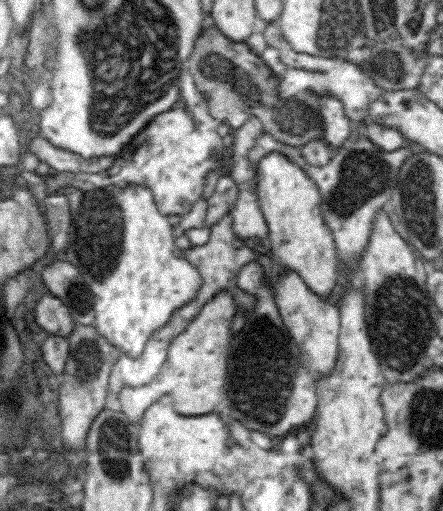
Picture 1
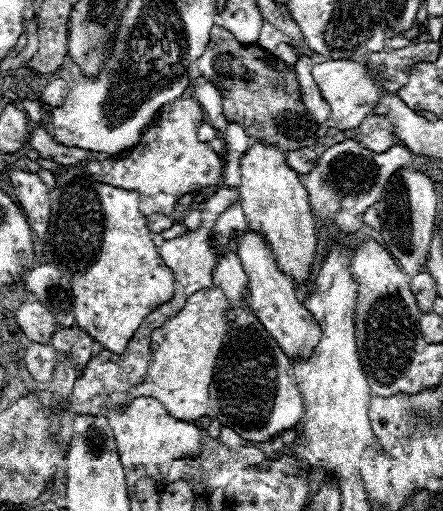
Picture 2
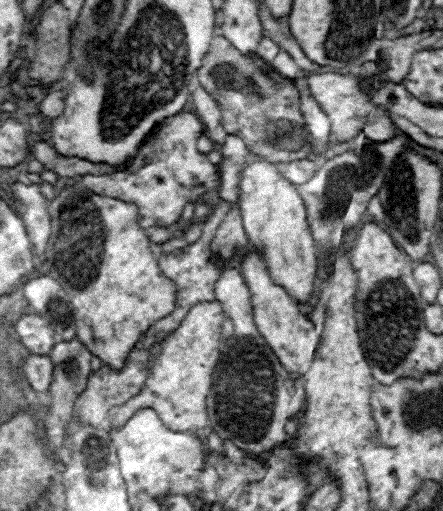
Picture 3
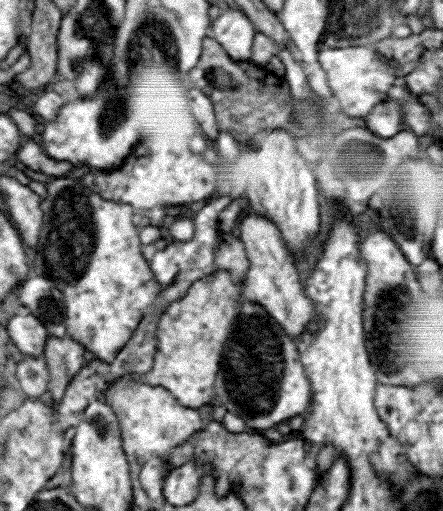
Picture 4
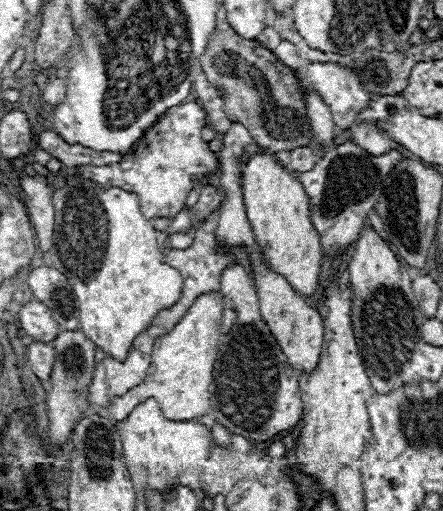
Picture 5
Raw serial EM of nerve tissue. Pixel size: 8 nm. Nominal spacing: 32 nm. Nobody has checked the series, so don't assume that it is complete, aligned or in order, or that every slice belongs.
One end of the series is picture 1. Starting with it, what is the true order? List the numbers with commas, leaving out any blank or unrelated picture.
1, 5, 3, 2, 4

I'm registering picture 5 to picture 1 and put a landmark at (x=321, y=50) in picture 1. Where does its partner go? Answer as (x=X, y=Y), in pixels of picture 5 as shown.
(x=335, y=45)

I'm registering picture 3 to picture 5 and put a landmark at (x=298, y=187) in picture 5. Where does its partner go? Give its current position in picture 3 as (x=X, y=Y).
(x=296, y=198)

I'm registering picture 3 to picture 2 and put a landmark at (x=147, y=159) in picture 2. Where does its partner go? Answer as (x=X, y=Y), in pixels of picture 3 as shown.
(x=145, y=170)

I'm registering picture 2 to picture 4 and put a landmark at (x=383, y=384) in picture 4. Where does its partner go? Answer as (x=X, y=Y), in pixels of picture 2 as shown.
(x=376, y=397)

